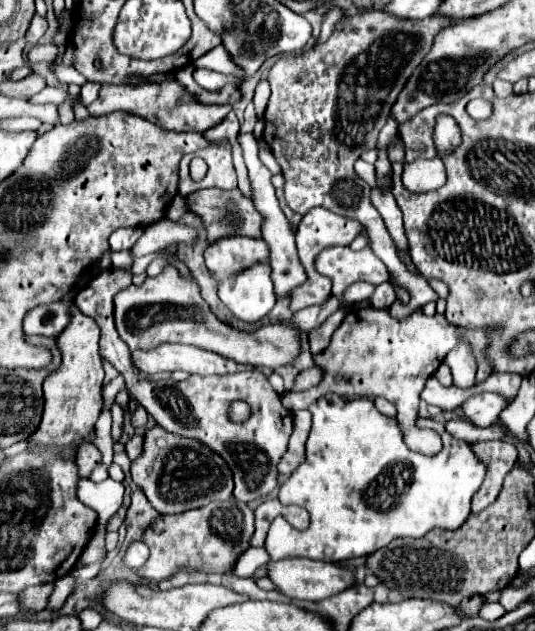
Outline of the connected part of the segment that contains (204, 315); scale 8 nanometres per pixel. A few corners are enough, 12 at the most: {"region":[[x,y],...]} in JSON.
{"region":[[176,268],[114,296],[130,350],[182,342],[272,370],[298,330],[338,310],[332,296],[288,324],[236,332]]}

